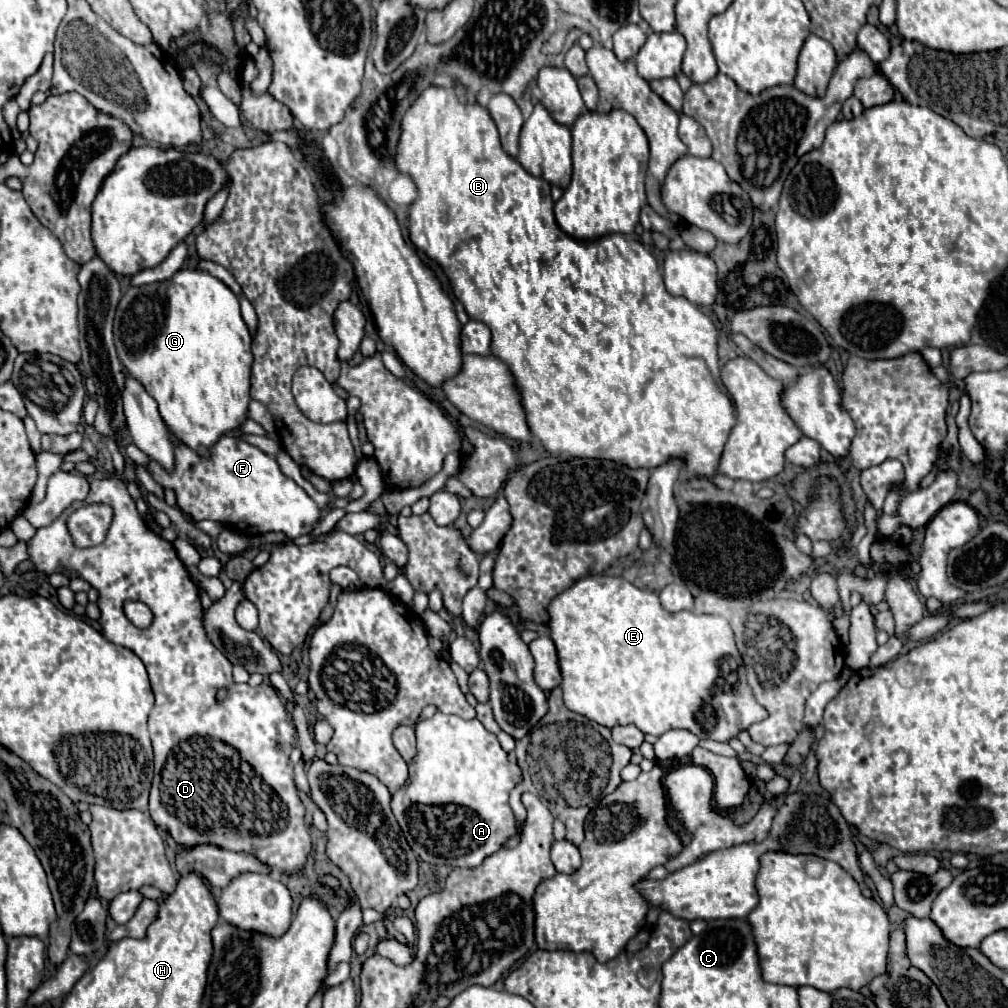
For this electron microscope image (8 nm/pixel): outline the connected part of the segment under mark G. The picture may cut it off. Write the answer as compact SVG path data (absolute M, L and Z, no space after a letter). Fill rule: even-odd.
M180 269L174 277L170 277L168 281L162 283L152 283L152 285L142 285L142 291L126 291L118 303L116 309L116 319L114 319L114 343L116 343L116 351L118 357L126 369L126 373L140 381L144 385L144 389L148 391L148 395L158 403L160 409L160 417L164 419L166 427L170 429L170 433L184 445L188 445L192 451L196 451L200 457L210 457L210 449L212 445L224 435L230 433L234 429L238 429L246 419L248 419L248 403L250 403L250 371L252 371L252 337L248 333L248 327L240 315L240 303L238 297L216 277L208 275L206 271L192 271L192 269Z

